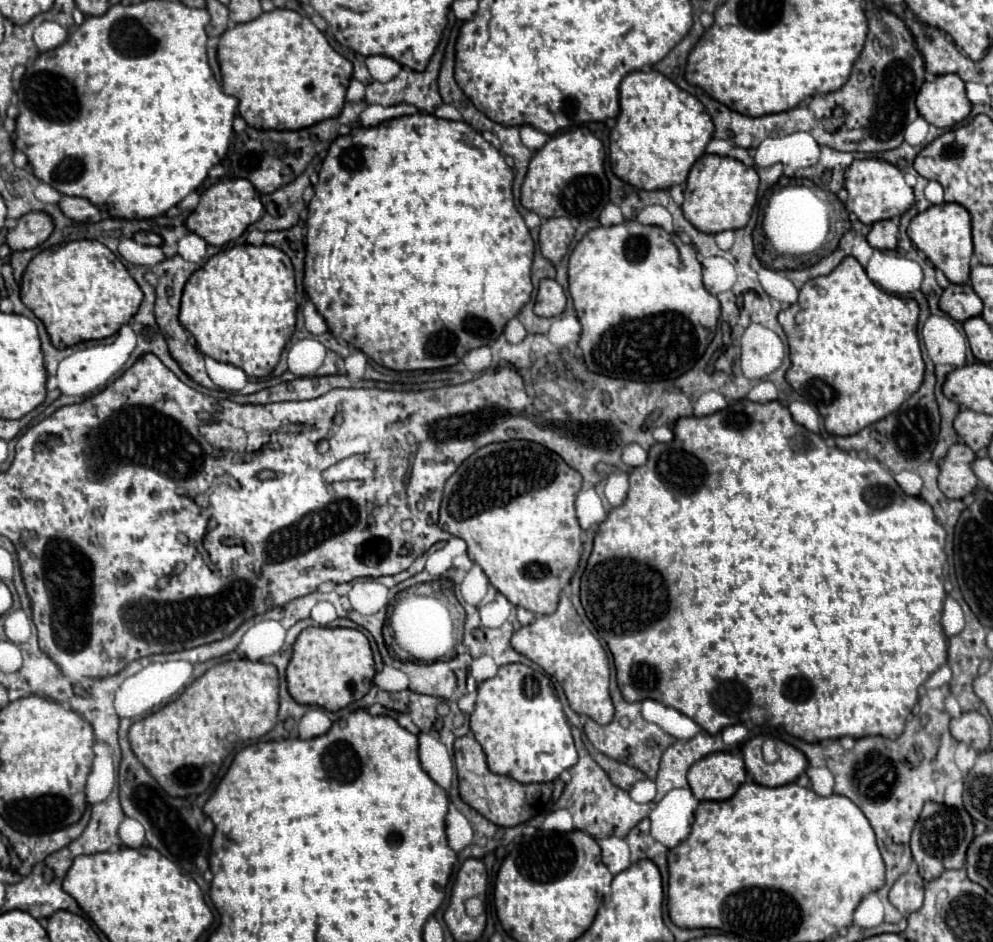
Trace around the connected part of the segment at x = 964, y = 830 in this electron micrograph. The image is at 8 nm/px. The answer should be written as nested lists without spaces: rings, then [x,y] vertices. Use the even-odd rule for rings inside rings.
[[[927,802],[911,836],[911,852],[919,866],[919,874],[925,880],[935,880],[945,870],[963,868],[967,848],[971,842],[973,842],[973,820],[965,808],[951,808],[947,804]]]

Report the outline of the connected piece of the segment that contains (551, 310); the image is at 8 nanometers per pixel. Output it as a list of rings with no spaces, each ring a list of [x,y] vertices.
[[[541,280],[535,302],[535,314],[543,318],[559,316],[565,310],[565,306],[567,306],[567,298],[563,288],[555,280]]]

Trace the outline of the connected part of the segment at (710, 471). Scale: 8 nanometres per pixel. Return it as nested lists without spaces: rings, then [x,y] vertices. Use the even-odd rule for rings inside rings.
[[[737,400],[735,404],[729,404],[725,410],[719,410],[711,416],[687,416],[687,418],[679,418],[675,422],[675,438],[669,444],[653,444],[649,450],[649,460],[643,466],[637,466],[629,472],[629,496],[627,502],[621,504],[619,508],[613,508],[607,516],[605,522],[601,522],[597,536],[595,536],[595,546],[591,552],[591,558],[587,562],[585,574],[581,578],[581,604],[587,612],[587,618],[593,622],[593,626],[597,628],[599,636],[607,642],[613,660],[615,660],[615,670],[617,670],[617,684],[619,690],[623,692],[623,698],[627,702],[639,702],[645,698],[657,700],[665,706],[677,708],[679,712],[683,712],[685,716],[689,716],[691,720],[695,720],[705,732],[717,734],[721,732],[725,726],[731,724],[749,724],[751,722],[751,708],[763,708],[769,714],[769,724],[775,728],[783,728],[787,734],[797,736],[805,742],[821,742],[821,740],[829,740],[829,738],[843,738],[843,736],[851,736],[851,738],[863,738],[863,736],[885,736],[885,738],[897,738],[907,722],[907,716],[911,714],[913,706],[919,700],[919,686],[937,670],[947,662],[947,636],[943,632],[941,626],[941,614],[943,614],[943,602],[947,598],[945,588],[943,588],[943,566],[945,566],[945,528],[937,522],[933,508],[919,496],[909,496],[905,494],[899,484],[895,482],[895,478],[889,474],[887,468],[883,468],[875,458],[869,456],[857,456],[857,454],[849,454],[843,452],[839,448],[829,448],[825,444],[825,440],[813,432],[809,432],[807,428],[803,428],[801,424],[797,424],[791,418],[791,412],[785,404],[773,400],[773,402],[751,402],[751,400]]]

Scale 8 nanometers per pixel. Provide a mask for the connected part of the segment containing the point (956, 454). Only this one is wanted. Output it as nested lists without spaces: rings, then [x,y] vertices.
[[[957,442],[949,448],[947,456],[941,460],[941,474],[939,474],[939,488],[947,498],[965,498],[977,488],[977,476],[973,474],[975,452]]]

